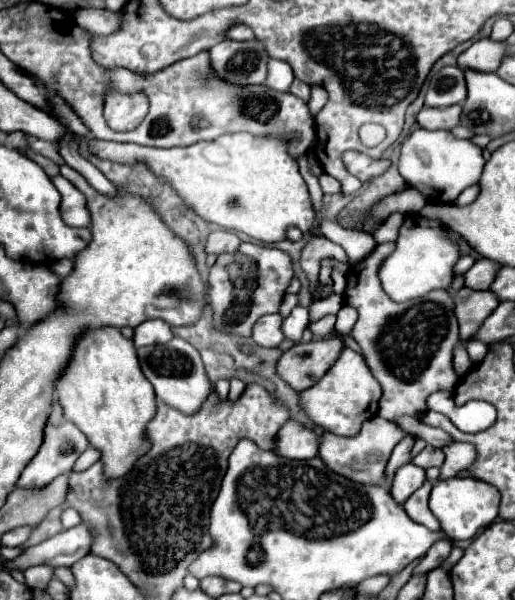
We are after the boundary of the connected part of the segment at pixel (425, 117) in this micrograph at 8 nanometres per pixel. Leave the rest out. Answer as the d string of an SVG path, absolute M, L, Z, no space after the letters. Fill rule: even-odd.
M424 105L420 111L420 127L424 129L452 129L460 121L462 105L450 105L450 107L428 107Z

